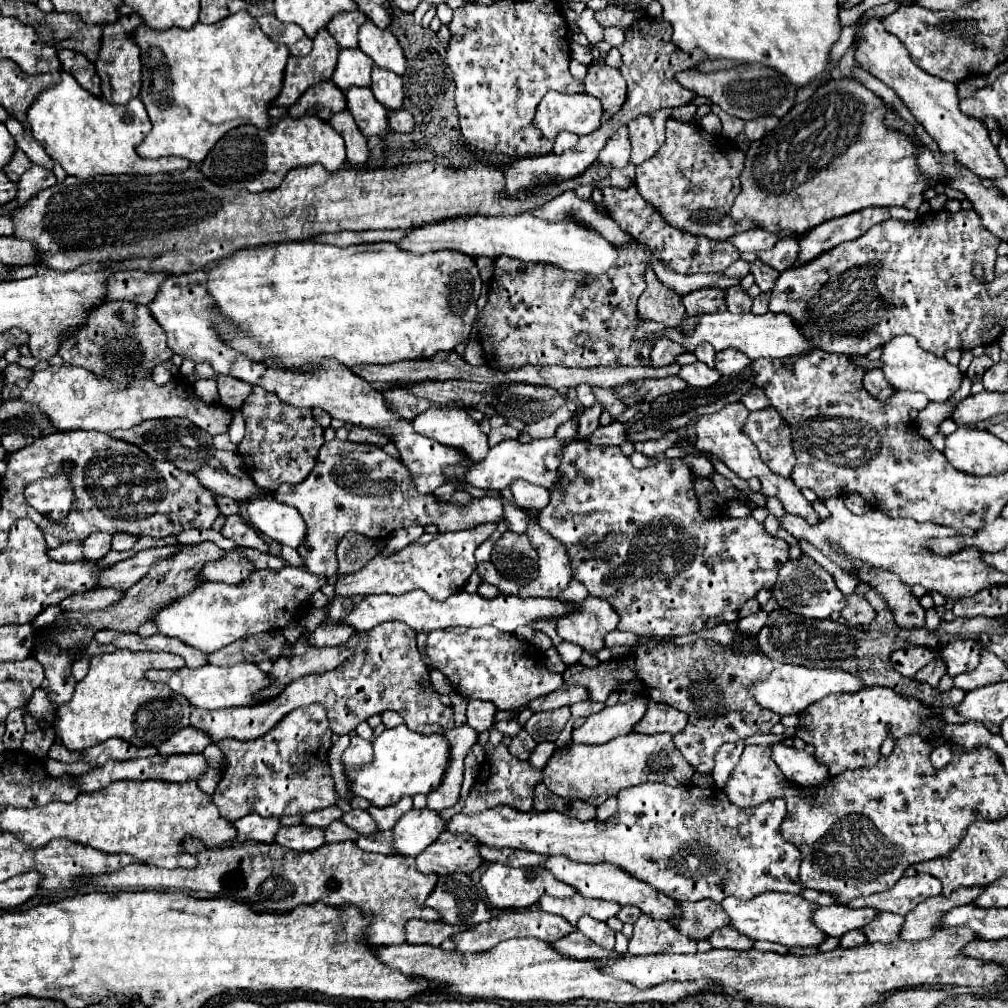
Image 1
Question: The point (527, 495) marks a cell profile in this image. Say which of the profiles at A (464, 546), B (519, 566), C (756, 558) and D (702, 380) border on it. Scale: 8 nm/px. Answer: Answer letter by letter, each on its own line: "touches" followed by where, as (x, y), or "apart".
A: apart
B: apart
C: touches (547, 504)
D: apart

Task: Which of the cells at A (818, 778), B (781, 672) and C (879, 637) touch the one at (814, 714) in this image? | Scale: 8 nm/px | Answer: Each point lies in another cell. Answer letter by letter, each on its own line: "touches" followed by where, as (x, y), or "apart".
A: touches (822, 764)
B: touches (831, 694)
C: touches (903, 693)

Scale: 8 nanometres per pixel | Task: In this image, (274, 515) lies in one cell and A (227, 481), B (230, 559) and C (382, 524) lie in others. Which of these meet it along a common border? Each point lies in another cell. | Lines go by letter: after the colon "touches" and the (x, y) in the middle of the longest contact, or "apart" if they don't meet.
A: touches (265, 495)
B: apart
C: touches (300, 516)

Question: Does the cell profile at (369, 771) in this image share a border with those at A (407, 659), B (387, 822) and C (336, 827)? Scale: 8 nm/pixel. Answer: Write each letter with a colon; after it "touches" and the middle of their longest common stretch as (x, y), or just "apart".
A: touches (420, 732)
B: touches (392, 804)
C: apart

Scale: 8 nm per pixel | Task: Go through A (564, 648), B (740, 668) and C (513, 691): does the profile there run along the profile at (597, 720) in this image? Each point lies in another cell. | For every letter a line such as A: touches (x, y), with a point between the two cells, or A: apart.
A: apart
B: touches (643, 696)
C: apart

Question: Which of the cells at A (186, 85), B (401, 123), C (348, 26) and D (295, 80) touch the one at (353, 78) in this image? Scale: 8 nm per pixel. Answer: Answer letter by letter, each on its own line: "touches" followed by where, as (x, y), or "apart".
A: apart
B: apart
C: touches (349, 48)
D: touches (336, 64)

